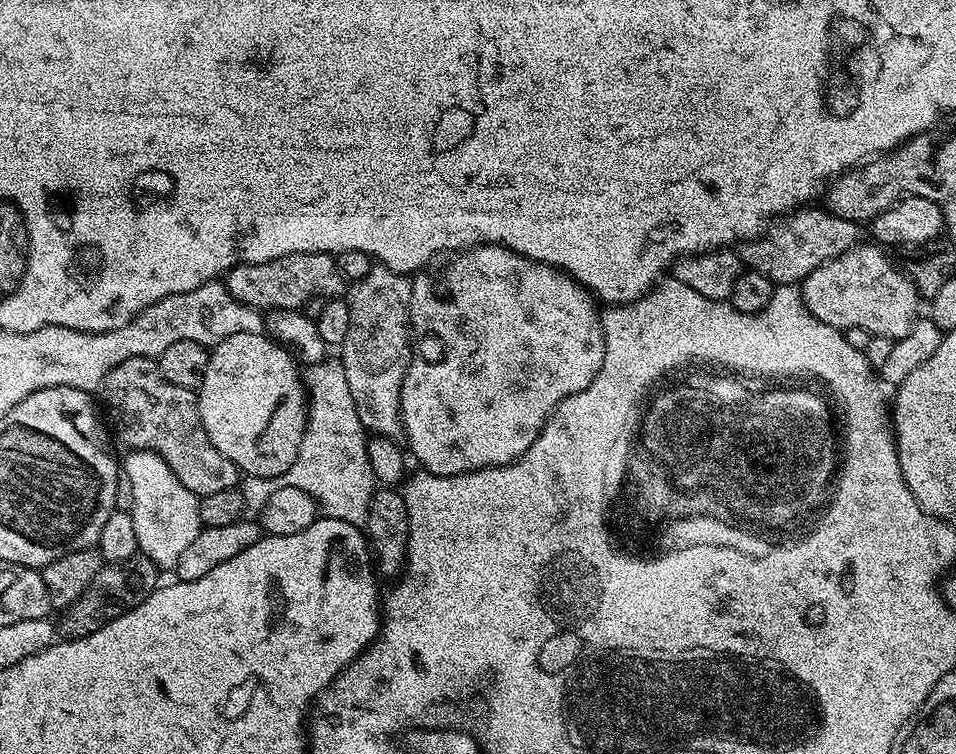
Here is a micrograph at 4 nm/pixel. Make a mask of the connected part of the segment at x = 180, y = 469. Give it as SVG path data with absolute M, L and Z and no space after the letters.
M134 356L115 365L104 379L103 392L121 442L129 444L129 449L161 456L178 482L196 497L218 494L218 490L230 490L241 483L240 469L212 445L202 426L197 393L168 381L155 359Z

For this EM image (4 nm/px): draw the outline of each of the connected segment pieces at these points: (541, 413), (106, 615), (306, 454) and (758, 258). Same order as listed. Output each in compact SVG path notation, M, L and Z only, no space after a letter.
M477 244L474 248L463 249L453 255L444 268L444 277L440 280L440 292L428 274L420 274L411 281L410 293L411 335L414 337L412 359L401 384L401 418L404 422L406 444L412 447L416 460L425 473L433 476L463 476L466 472L479 472L482 468L502 468L519 460L523 452L534 447L540 433L548 424L558 405L566 398L586 390L590 382L602 370L604 357L604 327L600 325L601 313L596 312L597 301L591 292L566 272L552 268L548 264L539 264L517 252L510 251L503 244Z
M137 554L121 564L100 567L98 574L94 574L90 586L86 586L84 593L69 608L63 609L61 616L64 617L61 618L60 624L58 620L59 631L68 638L94 634L114 618L126 614L142 602L146 602L149 594L155 592L158 587L156 575L158 575L156 564L143 554Z
M367 441L362 444L300 444L295 462L279 477L278 484L280 488L302 490L311 496L327 519L359 527L368 518L369 504L376 491Z
M809 207L785 215L779 222L773 223L759 238L749 240L739 249L738 255L749 269L761 276L767 276L776 286L796 286L818 266L828 260L849 252L861 243L861 225L854 220L838 218L827 211Z

